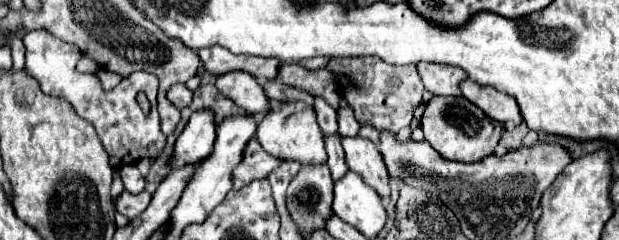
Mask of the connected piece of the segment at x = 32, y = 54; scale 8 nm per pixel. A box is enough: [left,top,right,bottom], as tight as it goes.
[23,30,165,170]

